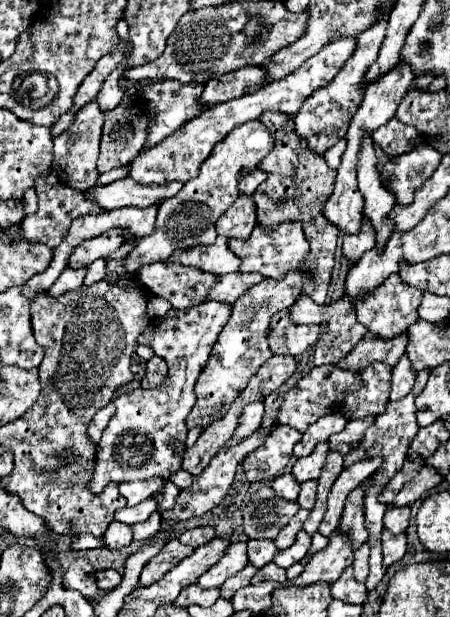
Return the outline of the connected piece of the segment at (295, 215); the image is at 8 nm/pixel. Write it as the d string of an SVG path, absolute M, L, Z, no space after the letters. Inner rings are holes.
M264 111L264 115L258 117L258 121L268 127L268 131L274 137L274 149L260 161L258 169L266 171L268 179L256 189L254 203L258 209L258 225L264 225L266 229L278 227L284 221L298 221L302 223L302 231L310 243L308 259L304 261L300 275L304 281L302 293L314 299L316 305L324 305L326 289L330 283L330 273L334 267L334 251L338 241L338 227L328 223L324 219L324 203L328 201L328 195L332 193L332 183L336 177L336 171L330 169L322 155L316 155L308 151L308 143L296 135L296 127L292 117L280 111ZM276 199L284 199L284 207L276 207Z

